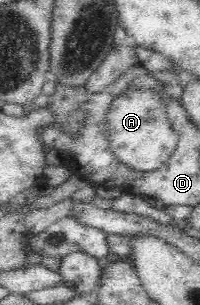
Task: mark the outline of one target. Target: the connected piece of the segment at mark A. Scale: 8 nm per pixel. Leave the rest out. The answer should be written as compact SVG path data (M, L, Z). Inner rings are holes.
M165 84L159 91L154 88L127 88L109 104L106 111L106 141L111 156L118 162L138 170L156 170L164 164L178 144L168 117L166 106L170 100L181 102L184 87Z

